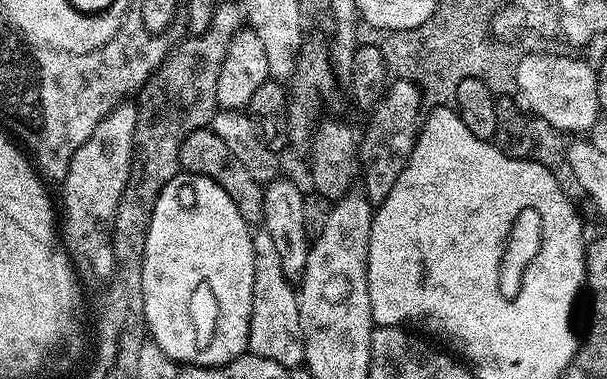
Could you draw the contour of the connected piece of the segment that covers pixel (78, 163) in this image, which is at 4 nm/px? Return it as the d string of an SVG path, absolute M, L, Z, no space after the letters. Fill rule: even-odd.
M123 103L106 116L88 135L88 143L72 155L68 175L60 183L62 205L60 209L60 236L69 252L75 258L86 261L94 273L113 274L114 247L110 244L111 226L120 195L130 178L130 169L134 166L134 124L138 106Z

